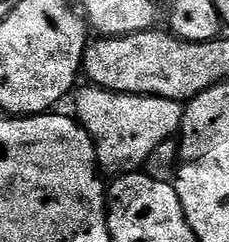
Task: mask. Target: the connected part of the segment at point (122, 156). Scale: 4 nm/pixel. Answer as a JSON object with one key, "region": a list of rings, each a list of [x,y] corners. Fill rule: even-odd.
{"region":[[[86,85],[80,88],[74,95],[75,110],[73,110],[78,123],[93,140],[96,150],[98,169],[110,176],[125,175],[129,172],[138,171],[145,165],[151,151],[159,146],[160,142],[165,142],[178,135],[181,129],[182,118],[184,116],[184,105],[173,99],[162,96],[127,95],[122,92],[107,91],[100,89],[97,85]]]}

